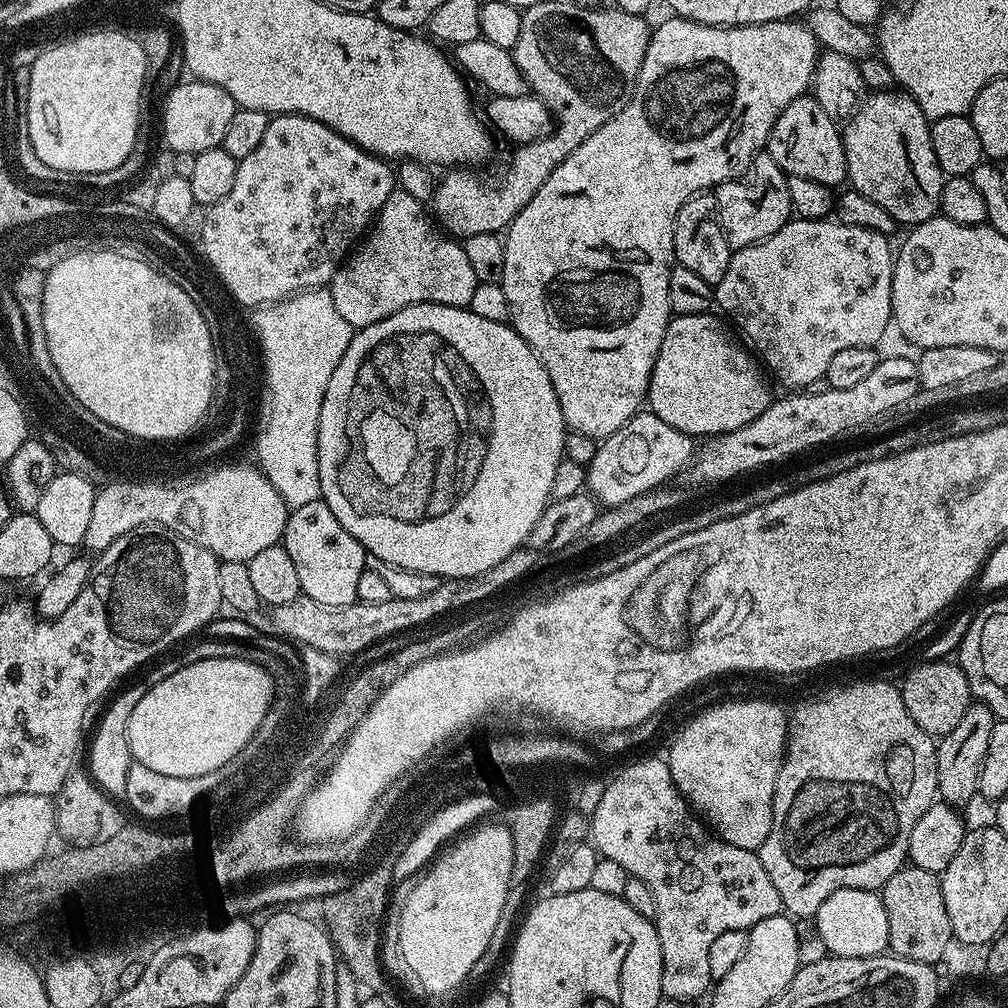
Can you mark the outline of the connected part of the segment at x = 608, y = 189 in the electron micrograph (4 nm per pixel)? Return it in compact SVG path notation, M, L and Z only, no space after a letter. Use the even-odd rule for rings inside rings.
M683 18L668 19L672 20L664 20L657 28L655 25L655 27L651 29L648 49L644 55L644 61L642 62L640 73L636 79L636 89L632 91L630 102L626 102L626 106L623 110L618 114L614 114L614 118L610 118L610 122L606 122L606 126L594 130L594 134L590 134L590 138L586 138L586 142L582 142L582 146L578 146L578 150L571 152L571 154L554 169L550 174L550 178L546 178L546 182L542 182L542 186L538 186L538 194L534 194L534 198L530 198L530 202L526 202L526 206L523 210L513 218L504 236L506 266L502 270L502 278L499 284L504 288L506 302L510 302L510 323L512 327L516 329L516 333L536 351L538 358L542 362L542 366L546 366L546 374L550 374L550 382L554 386L554 394L558 394L558 406L562 406L562 418L564 419L565 425L567 425L571 431L577 432L578 434L590 434L590 438L594 438L597 442L605 440L607 436L614 434L622 426L626 426L629 420L631 420L637 412L641 411L642 405L645 403L648 394L648 383L652 377L652 367L658 358L658 350L662 346L662 338L666 334L670 319L668 287L670 286L670 274L674 267L674 222L676 221L678 210L682 210L682 206L691 196L707 193L709 190L715 189L728 180L737 180L738 177L747 170L750 166L750 162L756 157L757 152L765 151L768 135L774 126L774 122L778 120L778 114L782 114L782 110L784 110L794 98L805 95L805 93L811 89L812 78L816 74L816 66L818 63L818 43L814 34L808 29L807 23L797 22L795 19L775 20L774 22L766 22L765 24L736 24L732 28L722 28L718 24L696 24L692 20Z

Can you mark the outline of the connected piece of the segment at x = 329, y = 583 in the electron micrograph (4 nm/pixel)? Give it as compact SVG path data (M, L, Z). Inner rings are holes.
M318 499L289 511L282 543L286 554L290 554L294 561L303 595L314 602L322 602L322 606L357 603L358 578L362 578L366 567L366 553L350 530L334 518L330 506L326 506L323 500Z

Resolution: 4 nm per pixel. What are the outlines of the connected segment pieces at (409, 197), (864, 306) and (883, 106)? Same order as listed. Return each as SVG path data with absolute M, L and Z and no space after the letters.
M394 190L390 198L386 198L382 210L374 217L374 223L363 237L362 243L334 274L330 291L338 314L342 314L346 322L350 322L352 329L359 330L374 322L382 322L382 318L390 318L390 314L411 304L445 304L466 308L470 298L474 298L477 283L463 243L457 242L438 227L425 201L414 198L414 194L406 194L403 190Z
M793 218L782 226L782 230L770 234L770 238L766 238L762 242L751 244L745 248L735 249L735 251L729 255L726 274L722 274L722 278L714 286L715 303L718 305L718 308L721 308L721 310L725 312L723 315L727 317L729 321L732 319L733 322L740 327L741 333L739 332L739 335L751 345L755 355L762 361L763 367L767 369L769 373L772 371L773 374L788 387L785 389L807 389L808 384L814 382L815 379L824 378L826 370L830 366L830 358L834 358L834 354L839 354L841 350L850 350L850 346L870 348L879 345L878 342L883 338L884 331L890 328L890 325L893 323L892 266L894 263L894 248L888 245L888 240L889 237L885 235L885 233L866 230L862 226L846 226L835 218L825 218L822 220Z
M876 90L865 95L859 108L843 125L847 183L855 191L866 194L866 198L878 202L878 206L885 208L896 219L897 225L915 226L926 222L940 211L942 186L946 177L938 166L938 158L934 158L934 146L930 142L931 133L930 121L922 114L918 102L914 102L911 96L900 90Z

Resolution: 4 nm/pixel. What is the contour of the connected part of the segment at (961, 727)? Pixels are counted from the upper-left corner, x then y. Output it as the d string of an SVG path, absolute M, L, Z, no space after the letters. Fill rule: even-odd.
M972 703L962 714L962 722L950 730L936 744L936 786L938 796L943 803L953 806L968 804L978 792L978 778L982 770L982 762L986 758L986 746L990 746L990 730L994 730L996 717L985 704Z

